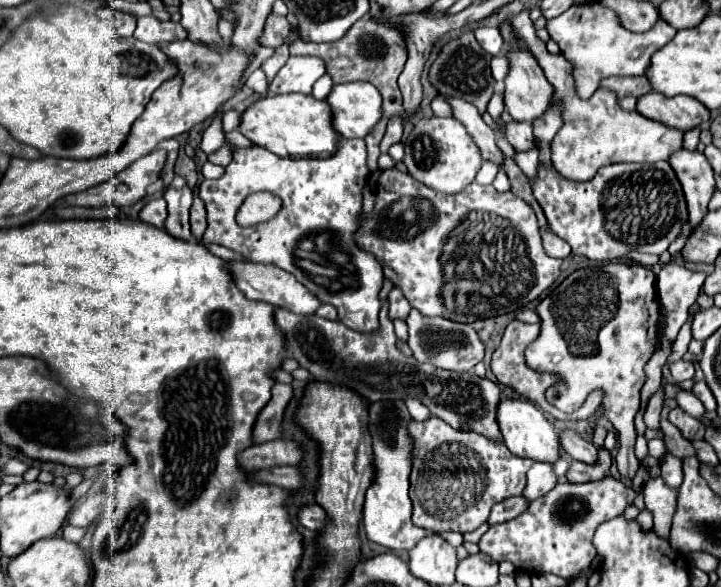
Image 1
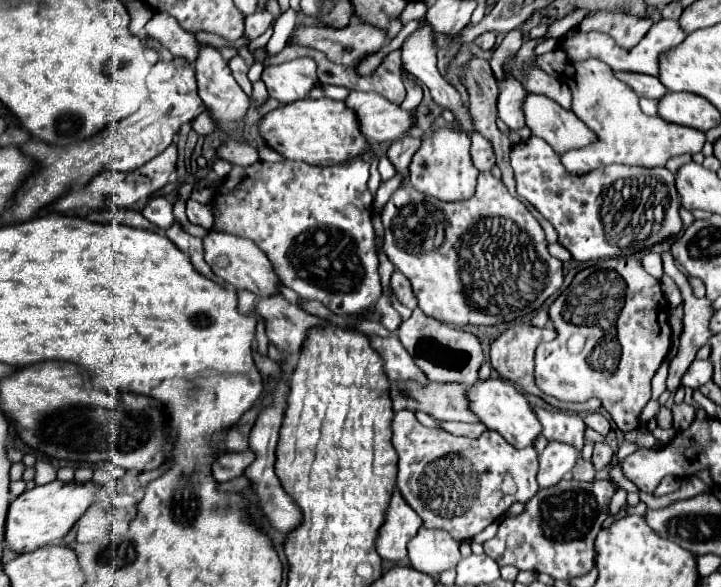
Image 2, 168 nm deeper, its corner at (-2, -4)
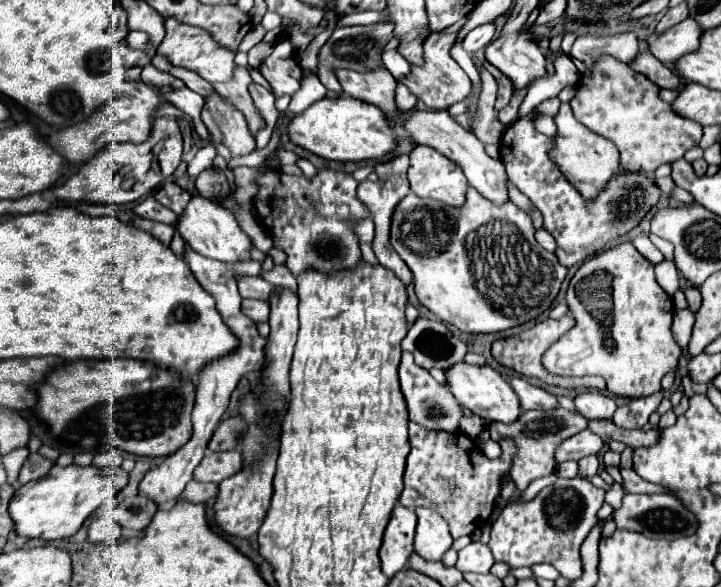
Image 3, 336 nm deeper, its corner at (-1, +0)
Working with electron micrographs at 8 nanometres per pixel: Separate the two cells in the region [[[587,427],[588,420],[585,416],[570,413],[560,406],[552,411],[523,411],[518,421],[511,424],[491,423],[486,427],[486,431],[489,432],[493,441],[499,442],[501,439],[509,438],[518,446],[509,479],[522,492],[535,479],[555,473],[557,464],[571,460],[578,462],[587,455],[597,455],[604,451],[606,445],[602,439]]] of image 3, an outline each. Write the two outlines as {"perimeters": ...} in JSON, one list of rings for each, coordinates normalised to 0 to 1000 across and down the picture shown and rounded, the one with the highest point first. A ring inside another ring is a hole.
{"perimeters":[[[[770,695],[766,700],[725,700],[718,717],[700,722],[681,721],[674,727],[684,751],[706,746],[718,760],[718,772],[713,779],[712,796],[706,806],[707,819],[712,819],[721,838],[727,836],[742,816],[757,813],[770,806],[773,789],[768,782],[768,767],[784,748],[806,738],[816,727],[816,716],[807,705],[791,704],[786,697]]],[[[813,729],[806,738],[779,751],[768,767],[767,775],[773,790],[792,784],[802,787],[814,775],[828,775],[838,768],[839,761],[840,758],[835,753],[835,748]]]]}

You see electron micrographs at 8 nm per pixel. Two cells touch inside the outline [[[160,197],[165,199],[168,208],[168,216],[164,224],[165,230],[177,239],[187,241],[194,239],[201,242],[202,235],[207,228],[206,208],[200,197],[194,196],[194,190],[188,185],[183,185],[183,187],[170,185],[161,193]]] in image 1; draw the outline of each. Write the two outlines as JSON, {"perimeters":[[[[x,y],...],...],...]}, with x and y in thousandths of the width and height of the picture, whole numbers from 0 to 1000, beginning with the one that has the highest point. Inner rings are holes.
{"perimeters":[[[[236,315],[222,336],[232,344],[233,368],[227,388],[245,407],[266,409],[264,394],[264,353],[269,337],[269,324],[261,315],[241,319]]],[[[269,334],[264,353],[264,394],[269,409],[277,411],[287,388],[284,346],[275,334]]]]}

